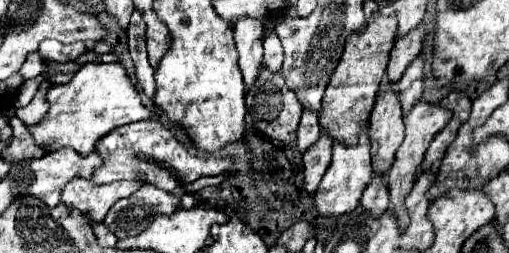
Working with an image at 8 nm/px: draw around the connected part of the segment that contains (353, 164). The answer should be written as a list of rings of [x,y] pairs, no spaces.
[[[364,125],[360,135],[358,135],[358,143],[356,145],[346,145],[344,141],[334,141],[332,147],[332,163],[326,169],[320,187],[314,195],[316,207],[322,215],[342,215],[348,213],[352,209],[356,209],[360,195],[364,191],[364,187],[370,183],[372,177],[372,161],[370,161],[370,143],[368,143],[368,127]]]

